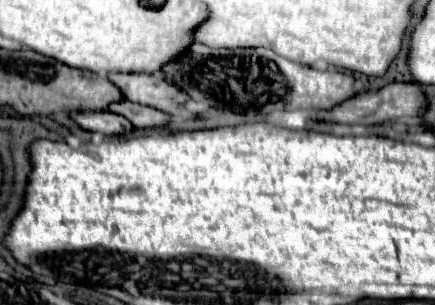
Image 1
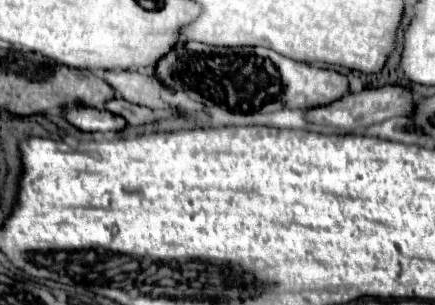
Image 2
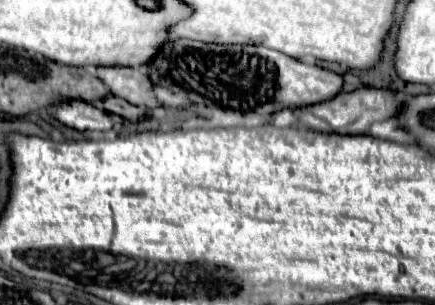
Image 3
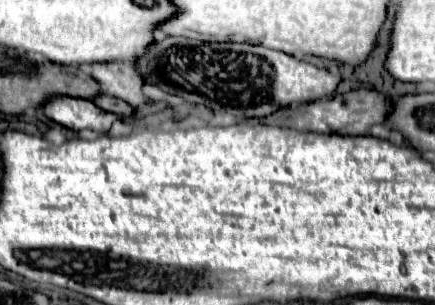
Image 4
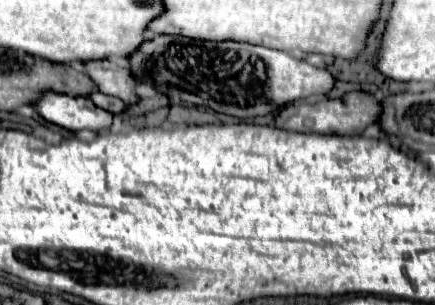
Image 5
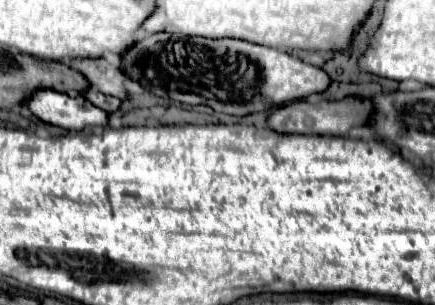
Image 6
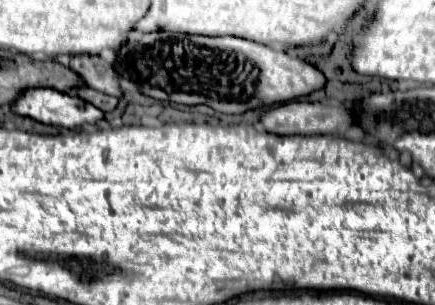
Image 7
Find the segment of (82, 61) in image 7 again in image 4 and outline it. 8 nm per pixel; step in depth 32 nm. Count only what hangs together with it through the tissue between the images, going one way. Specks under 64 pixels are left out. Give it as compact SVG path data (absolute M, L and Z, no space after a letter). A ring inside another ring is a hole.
M110 62L110 64L92 64L92 76L102 84L104 94L112 94L116 98L126 100L132 106L148 104L150 100L144 96L142 86L144 78L136 68L128 62Z

